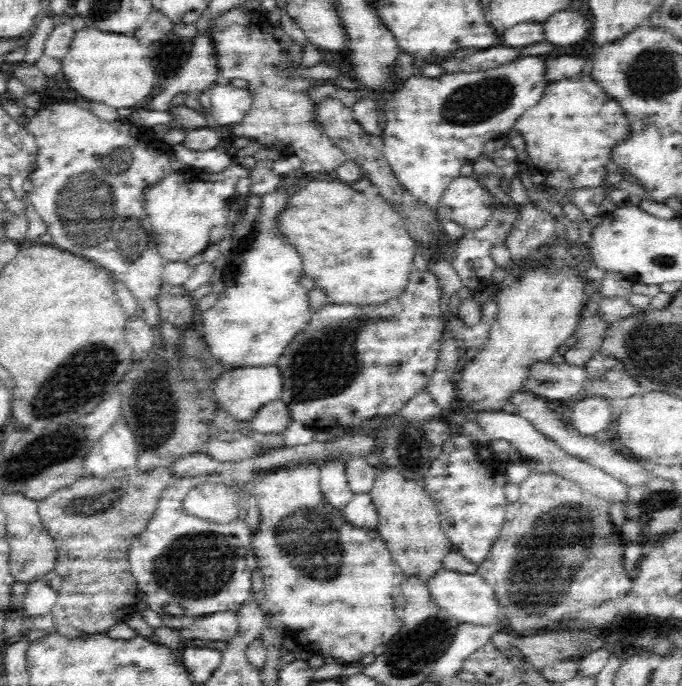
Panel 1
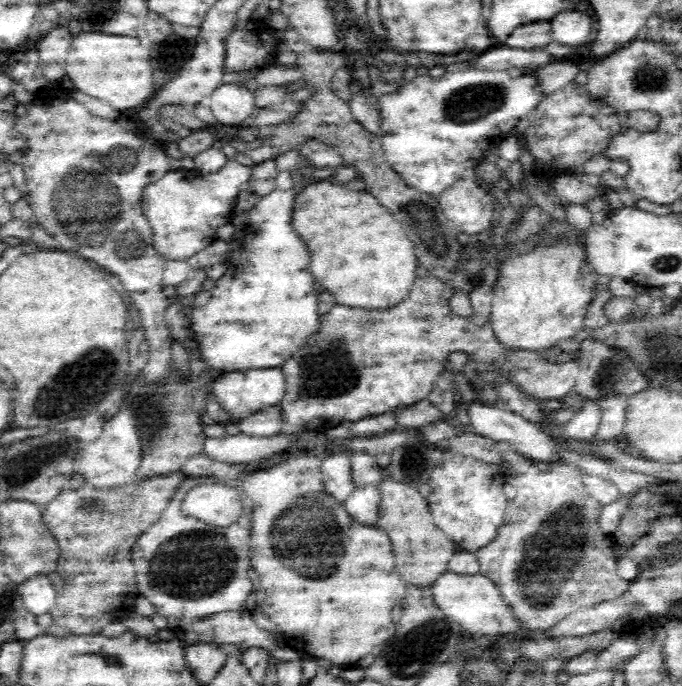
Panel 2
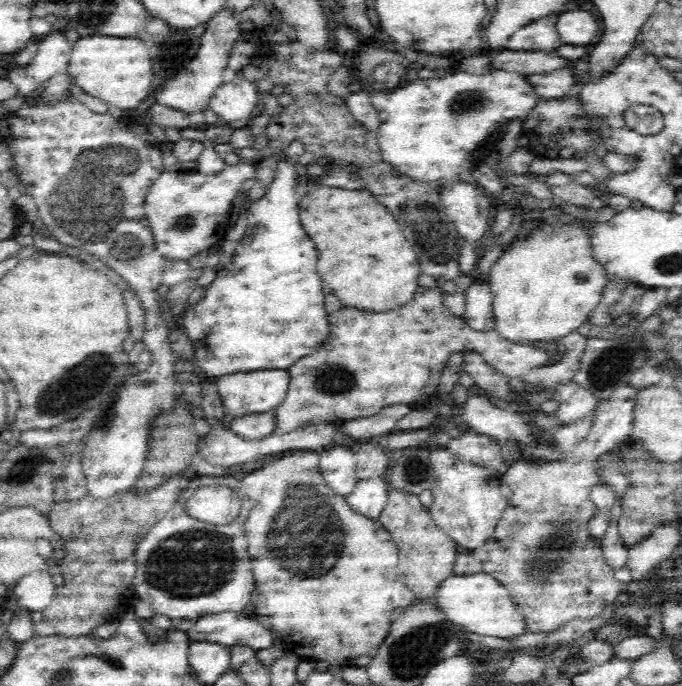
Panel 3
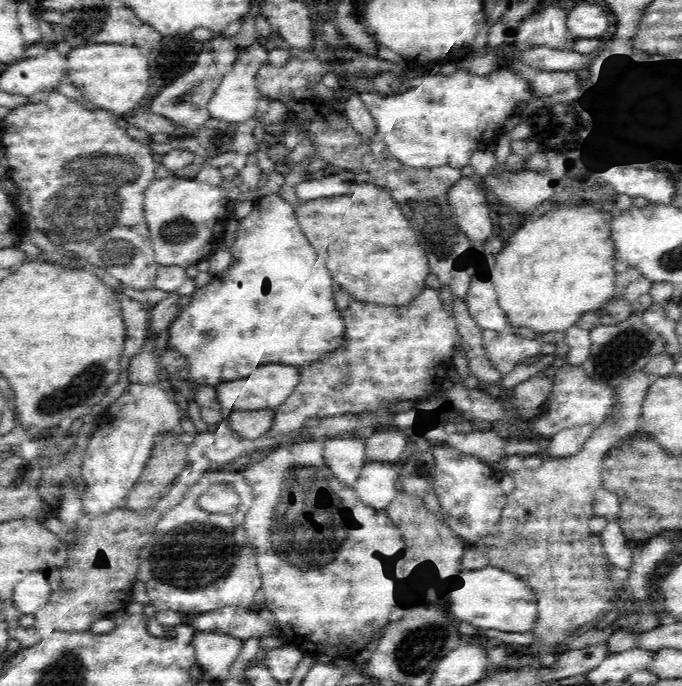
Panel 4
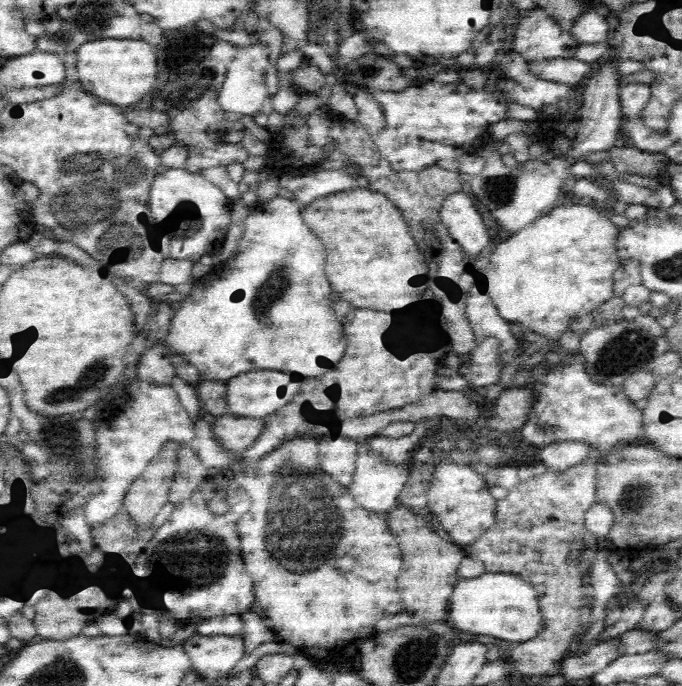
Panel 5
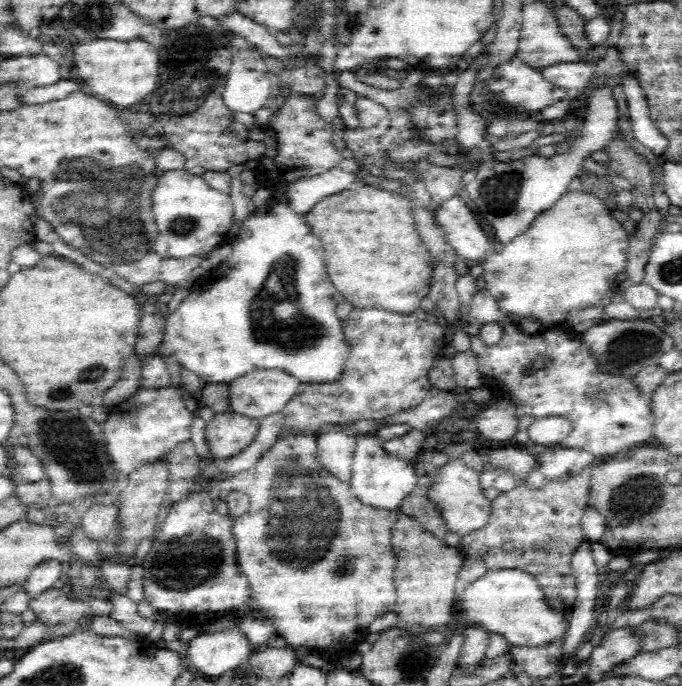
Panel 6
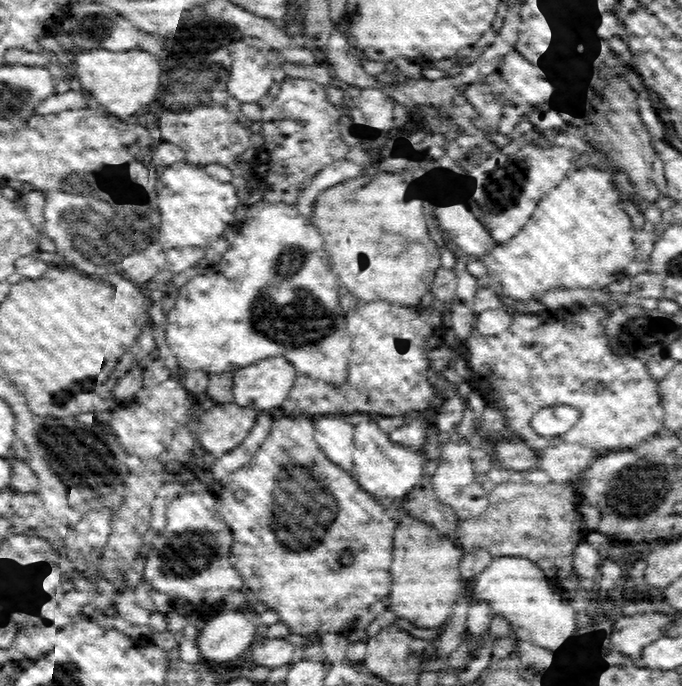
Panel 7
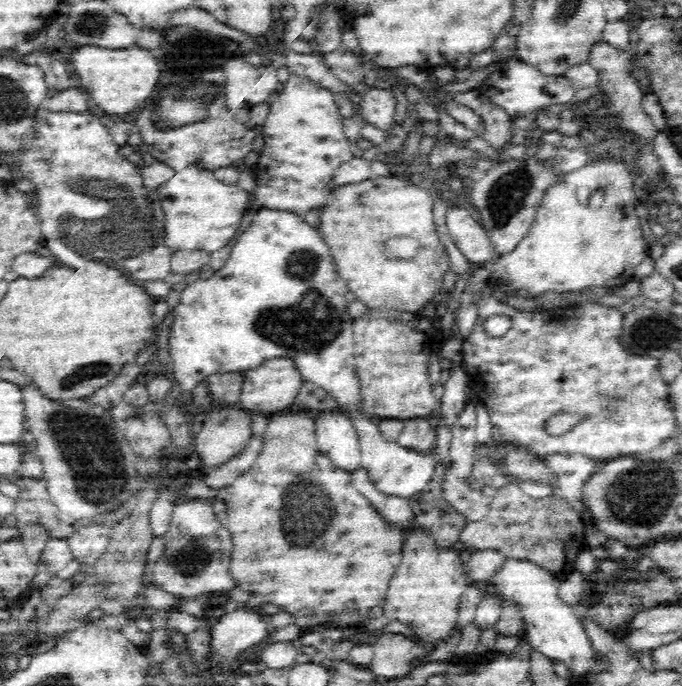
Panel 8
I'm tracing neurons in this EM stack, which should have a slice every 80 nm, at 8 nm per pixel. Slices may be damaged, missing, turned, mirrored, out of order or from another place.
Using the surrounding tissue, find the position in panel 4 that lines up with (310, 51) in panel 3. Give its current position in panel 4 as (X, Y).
(305, 57)

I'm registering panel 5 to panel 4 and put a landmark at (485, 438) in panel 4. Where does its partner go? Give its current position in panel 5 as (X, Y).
(480, 444)

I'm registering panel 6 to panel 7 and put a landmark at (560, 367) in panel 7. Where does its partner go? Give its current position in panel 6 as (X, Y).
(559, 377)

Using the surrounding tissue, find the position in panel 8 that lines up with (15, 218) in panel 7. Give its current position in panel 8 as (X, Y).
(10, 214)

